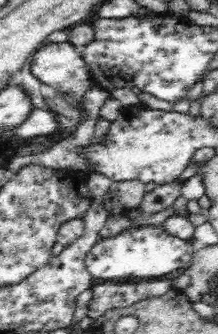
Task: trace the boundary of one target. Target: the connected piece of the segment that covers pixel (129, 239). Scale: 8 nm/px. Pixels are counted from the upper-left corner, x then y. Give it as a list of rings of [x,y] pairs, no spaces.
[[[137,227],[131,232],[124,231],[115,237],[99,240],[86,253],[86,269],[97,281],[131,280],[132,278],[166,278],[182,268],[189,268],[194,247],[188,241],[174,238],[158,227]]]

